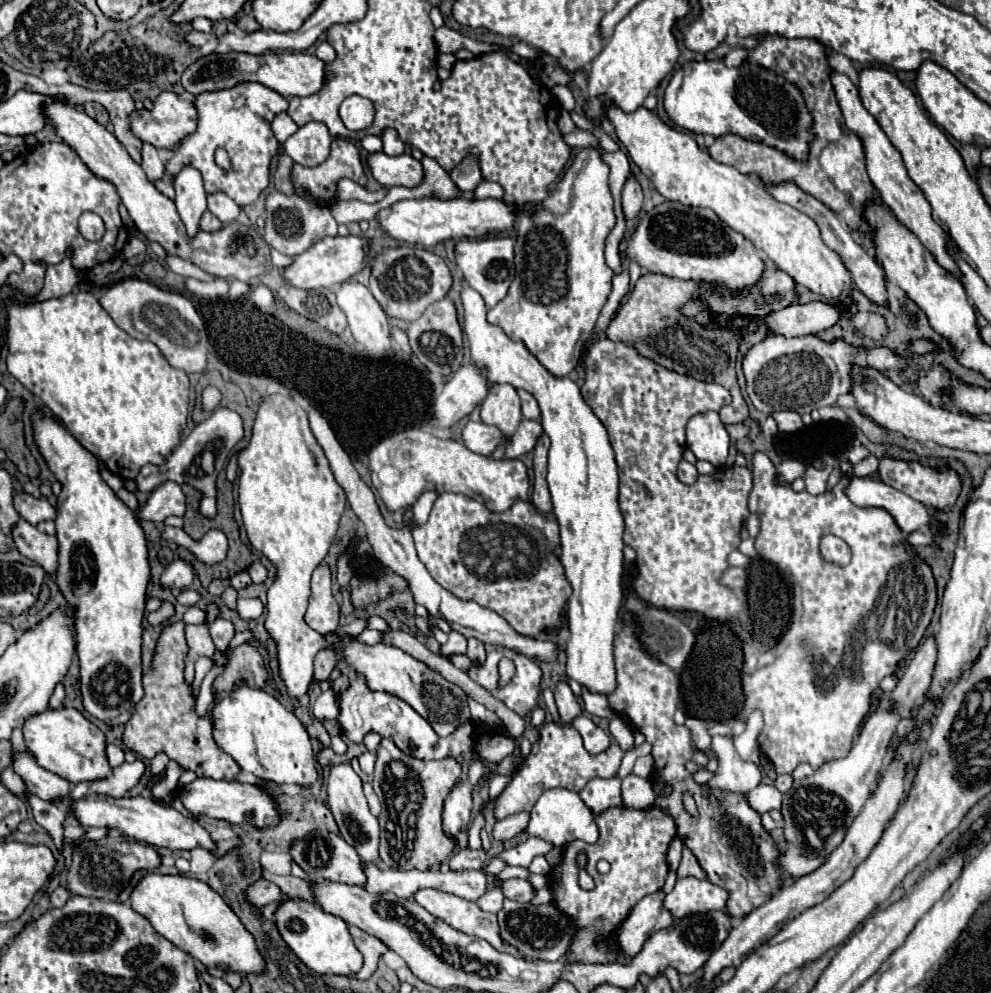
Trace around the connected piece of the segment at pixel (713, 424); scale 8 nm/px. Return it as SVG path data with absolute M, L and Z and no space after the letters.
M716 411L694 415L686 425L686 445L696 459L710 461L714 467L722 467L728 457L730 437Z

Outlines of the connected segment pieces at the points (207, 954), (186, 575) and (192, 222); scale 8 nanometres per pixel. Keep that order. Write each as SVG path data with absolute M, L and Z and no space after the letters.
M146 873L130 893L132 909L182 951L188 951L206 967L220 967L242 975L262 973L264 959L260 957L254 937L246 931L226 901L204 881L188 875Z
M176 559L164 569L164 573L160 577L160 585L168 587L168 589L174 589L174 587L188 589L188 587L192 587L194 577L196 577L196 571L194 571L192 563L188 563L186 559Z
M184 167L180 175L174 179L174 189L176 189L176 209L180 219L186 225L188 235L196 235L200 227L200 215L206 209L206 191L202 185L202 175L194 167Z

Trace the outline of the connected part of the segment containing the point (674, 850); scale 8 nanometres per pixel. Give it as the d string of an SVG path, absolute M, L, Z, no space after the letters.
M674 837L670 843L670 849L668 849L668 855L666 855L670 871L676 871L678 863L680 863L680 853L682 853L682 841L678 837Z

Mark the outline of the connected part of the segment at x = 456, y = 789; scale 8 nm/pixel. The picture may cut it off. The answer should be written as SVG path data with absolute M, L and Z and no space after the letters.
M458 782L449 793L444 803L444 831L448 835L456 835L458 831L466 829L470 823L470 813L472 813L472 791L477 782Z

